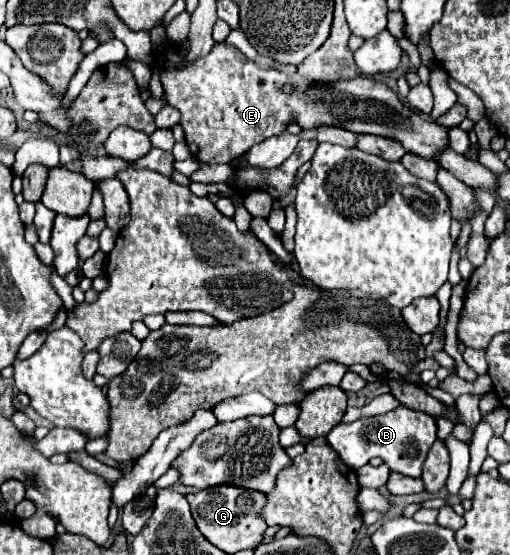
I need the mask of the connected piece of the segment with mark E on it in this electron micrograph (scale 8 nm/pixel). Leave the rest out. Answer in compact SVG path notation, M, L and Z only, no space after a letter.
M165 41L159 53L155 55L155 65L157 63L161 71L161 83L165 89L165 101L167 105L179 109L183 131L185 131L185 125L189 127L189 141L185 139L185 143L193 159L199 163L231 163L233 159L249 151L253 145L257 145L259 141L271 135L283 133L289 123L297 123L301 129L335 125L335 127L343 127L359 135L369 133L369 135L391 137L399 141L409 153L415 153L427 159L435 159L435 153L449 145L445 127L405 107L385 83L375 81L373 77L357 75L353 79L339 79L333 83L315 83L299 73L287 75L275 67L263 69L255 61L247 59L237 47L227 45L227 43L215 43L207 55L197 57L193 63L181 65L181 63L175 63L175 45Z

